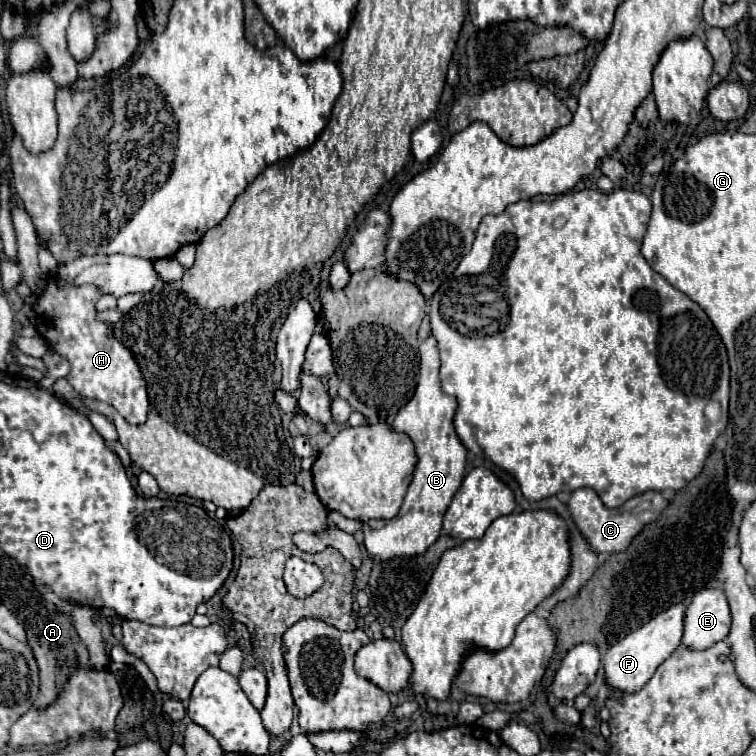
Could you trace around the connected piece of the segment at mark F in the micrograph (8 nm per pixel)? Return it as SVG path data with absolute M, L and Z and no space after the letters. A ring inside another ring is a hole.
M675 604L667 612L661 612L659 616L649 620L645 626L627 634L625 638L621 638L617 644L613 644L607 650L607 654L603 658L603 668L605 668L605 682L611 690L621 692L621 694L625 694L625 692L635 694L649 682L649 678L655 674L657 666L663 660L667 660L667 656L671 656L671 652L675 648L679 648L679 644L681 644L683 612L685 612L685 604Z

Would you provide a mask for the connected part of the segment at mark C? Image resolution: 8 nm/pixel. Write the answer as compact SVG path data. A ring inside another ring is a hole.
M589 488L575 490L567 502L567 508L569 508L569 514L571 514L575 526L579 528L583 538L591 544L591 550L595 554L625 550L631 544L631 540L643 530L643 524L649 524L651 520L655 520L655 516L659 516L659 512L665 506L667 506L667 502L659 492L645 492L641 496L627 500L623 506L609 510L603 506L599 496L595 496L595 492L591 492Z

